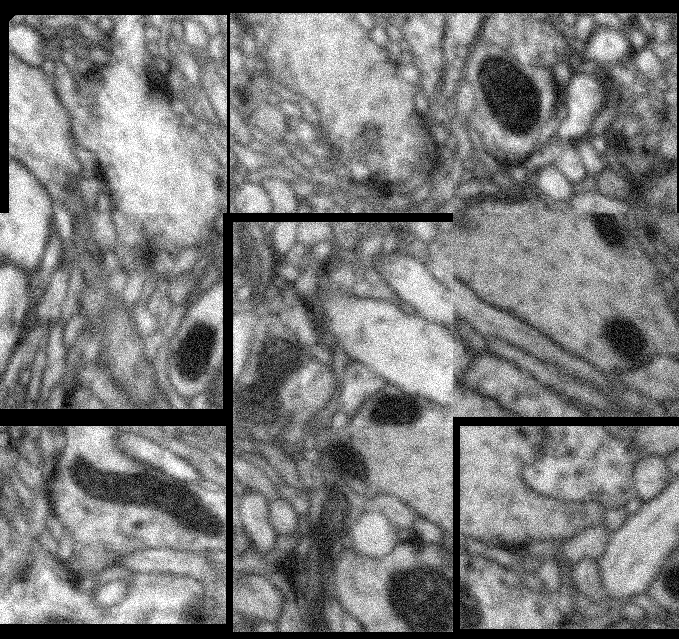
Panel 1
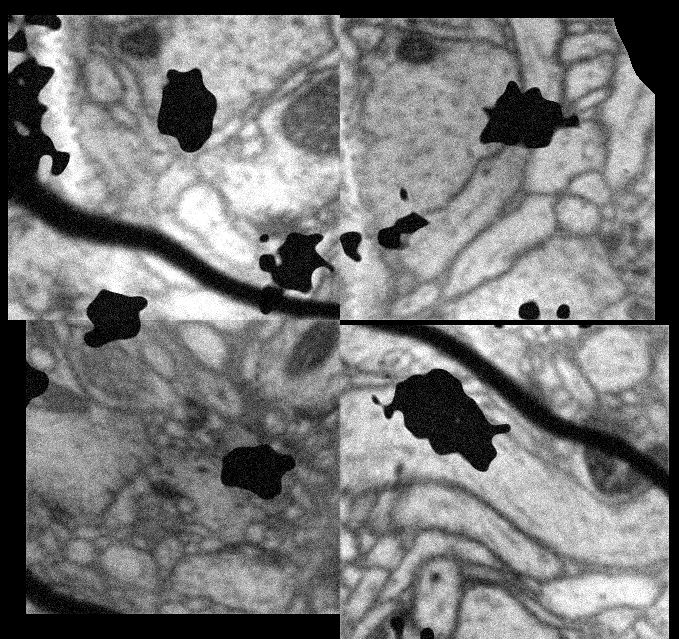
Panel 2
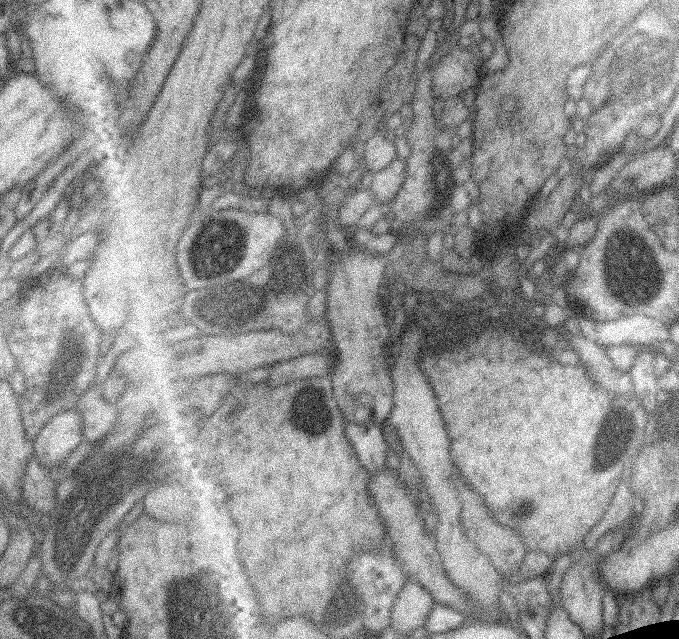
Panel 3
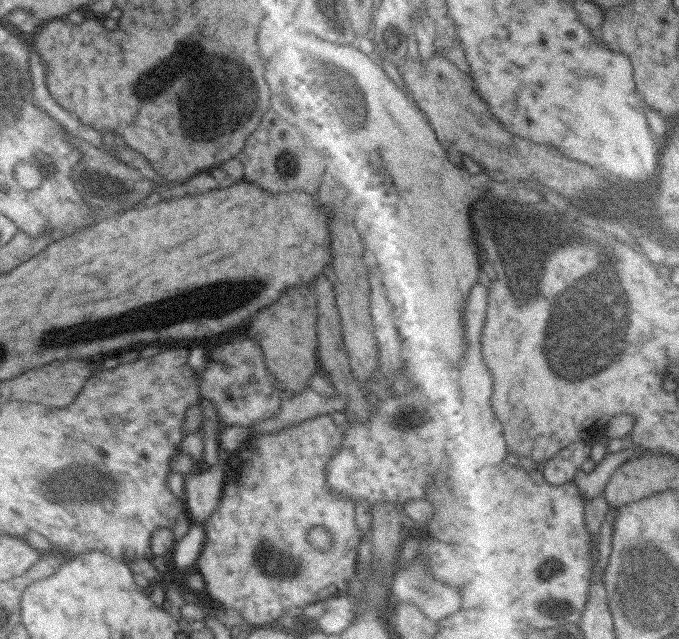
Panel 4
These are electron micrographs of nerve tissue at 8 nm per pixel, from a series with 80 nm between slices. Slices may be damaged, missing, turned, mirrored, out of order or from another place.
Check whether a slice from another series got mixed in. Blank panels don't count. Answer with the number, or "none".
4

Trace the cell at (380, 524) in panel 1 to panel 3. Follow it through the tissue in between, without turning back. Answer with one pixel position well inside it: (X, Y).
(168, 501)

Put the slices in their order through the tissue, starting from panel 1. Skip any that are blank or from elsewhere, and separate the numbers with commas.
1, 3, 2

